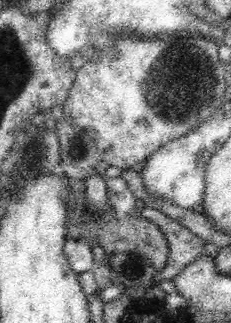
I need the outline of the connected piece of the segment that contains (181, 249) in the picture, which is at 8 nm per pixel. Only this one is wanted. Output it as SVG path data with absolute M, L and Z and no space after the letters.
M141 205L141 216L156 222L161 228L169 246L165 267L153 278L157 284L164 280L174 280L186 266L192 264L199 256L205 254L205 242L180 220L166 216L162 211Z

